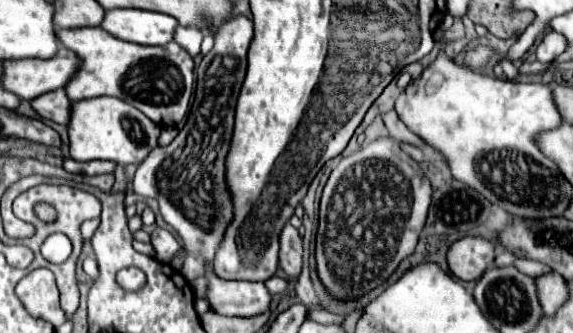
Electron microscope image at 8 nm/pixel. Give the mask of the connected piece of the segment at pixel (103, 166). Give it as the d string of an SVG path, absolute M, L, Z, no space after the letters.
M74 161L74 173L98 175L98 173L112 173L114 169L116 169L114 161L90 161L90 163L78 163L78 161Z

